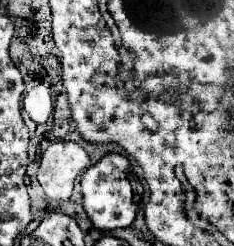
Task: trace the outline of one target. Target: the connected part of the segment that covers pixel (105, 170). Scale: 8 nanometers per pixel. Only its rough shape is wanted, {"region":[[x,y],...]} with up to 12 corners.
{"region":[[107,154],[81,178],[83,208],[99,230],[137,216],[129,160]]}

